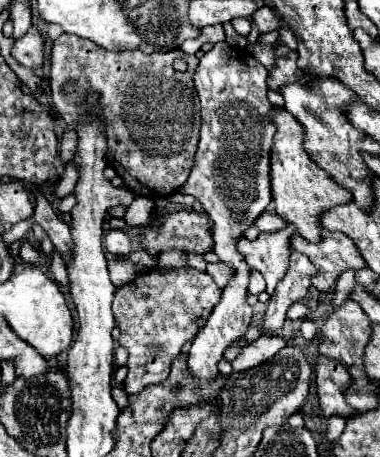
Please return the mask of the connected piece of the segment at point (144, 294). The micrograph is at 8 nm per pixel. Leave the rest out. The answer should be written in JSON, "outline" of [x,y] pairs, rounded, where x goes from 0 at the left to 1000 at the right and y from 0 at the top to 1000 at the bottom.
{"outline":[[[511,586],[374,595],[353,617],[305,639],[295,678],[316,713],[311,748],[337,766],[337,827],[326,836],[326,853],[337,862],[358,862],[374,849],[442,827],[453,788],[542,709],[553,683],[579,656],[579,643],[584,635],[563,621],[553,600]]]}

